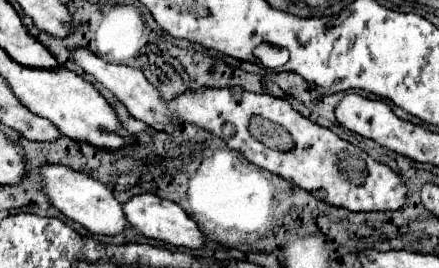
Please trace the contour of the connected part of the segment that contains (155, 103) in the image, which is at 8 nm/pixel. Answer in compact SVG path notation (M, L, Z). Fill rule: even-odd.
M78 46L72 50L72 60L78 68L84 70L84 74L92 76L98 84L102 84L104 88L108 88L130 112L130 116L134 116L136 120L142 120L144 124L156 128L156 130L166 130L166 132L172 132L172 114L170 110L166 108L166 104L160 100L160 94L158 90L146 80L146 76L142 74L142 70L136 70L136 68L130 68L130 66L122 66L122 64L110 64L102 58L98 58L94 52L90 52L88 48L84 46Z

